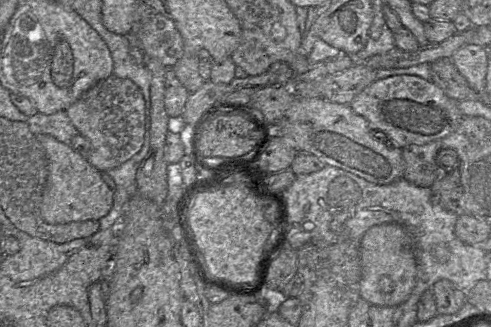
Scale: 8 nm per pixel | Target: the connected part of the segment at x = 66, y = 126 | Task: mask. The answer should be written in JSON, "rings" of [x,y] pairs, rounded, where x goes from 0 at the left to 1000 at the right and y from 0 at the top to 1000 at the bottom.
{"rings":[[[130,336],[108,349],[77,343],[57,361],[55,379],[69,410],[98,410],[134,440],[143,440],[147,422],[161,410]]]}

